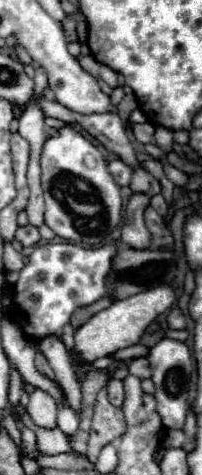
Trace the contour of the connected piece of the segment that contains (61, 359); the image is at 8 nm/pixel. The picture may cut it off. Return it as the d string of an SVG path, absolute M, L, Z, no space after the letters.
M46 337L38 343L38 351L48 359L50 367L54 369L56 373L56 381L60 383L62 391L66 393L68 397L68 405L80 413L80 405L82 405L82 389L80 389L80 383L74 375L74 369L72 369L72 363L68 359L68 351L64 347L64 343L56 337Z

